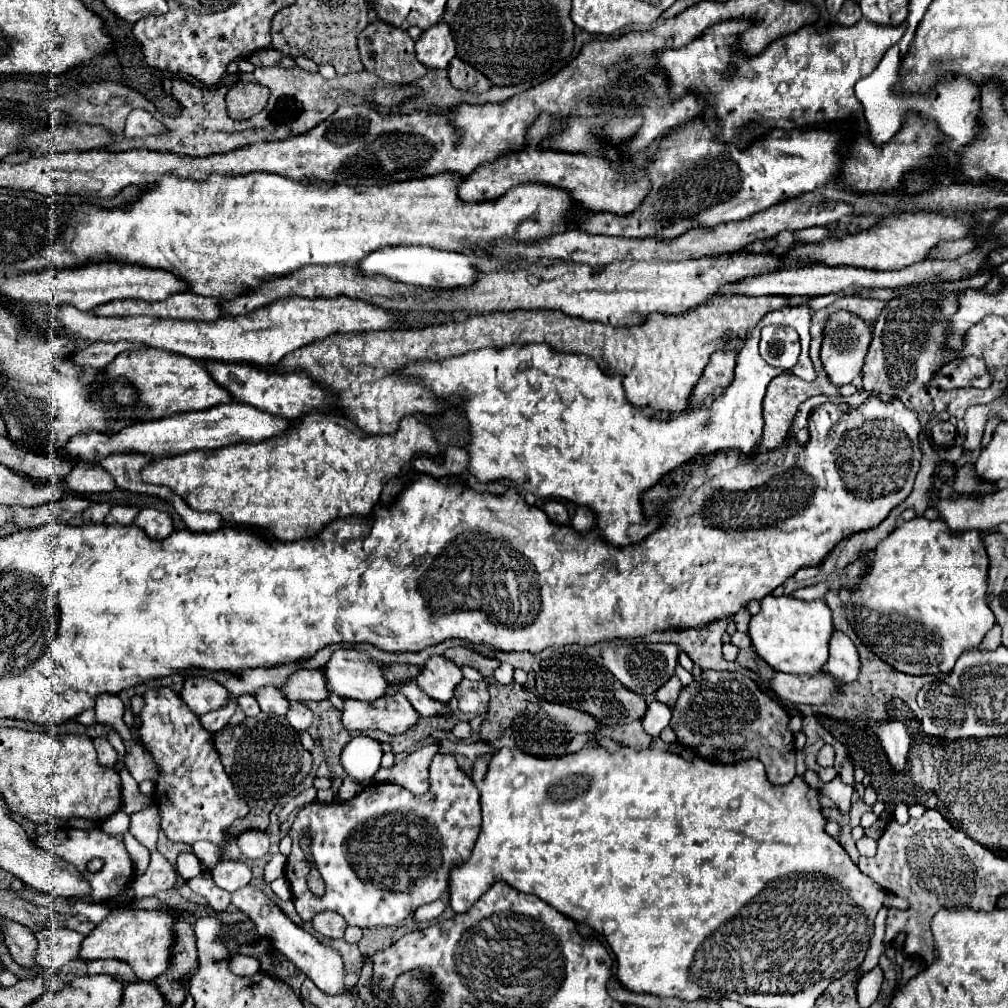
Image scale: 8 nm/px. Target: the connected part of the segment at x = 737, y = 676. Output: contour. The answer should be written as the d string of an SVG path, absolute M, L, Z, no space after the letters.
M709 670L707 676L699 676L687 688L681 690L675 706L671 728L677 734L677 740L695 750L695 754L715 760L715 762L739 762L743 758L757 758L765 764L769 782L777 782L777 786L787 784L795 778L795 738L789 730L791 716L783 710L779 702L769 698L759 690L759 686L743 672L713 672Z

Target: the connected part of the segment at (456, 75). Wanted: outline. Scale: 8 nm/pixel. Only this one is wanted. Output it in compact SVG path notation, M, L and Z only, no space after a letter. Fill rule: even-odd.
M453 58L453 62L447 68L447 76L449 76L453 88L469 90L473 94L481 94L491 88L491 82L479 70L475 70L473 66L465 64L459 58Z

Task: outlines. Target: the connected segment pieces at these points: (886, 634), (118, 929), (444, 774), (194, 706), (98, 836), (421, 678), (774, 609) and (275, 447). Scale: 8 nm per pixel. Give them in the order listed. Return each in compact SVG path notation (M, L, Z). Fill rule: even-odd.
M917 516L897 526L889 538L877 544L871 566L873 568L869 568L867 576L861 580L861 586L851 594L847 618L861 642L899 672L915 676L947 674L953 670L959 654L965 648L979 646L985 632L995 626L995 614L985 600L989 560L977 530L953 534L943 520L927 520Z
M113 906L107 918L103 918L95 930L83 940L81 958L83 960L101 960L101 958L115 958L127 962L139 980L149 978L155 980L159 974L169 970L171 954L175 946L175 924L179 920L189 920L189 924L197 922L195 914L177 912L177 910L137 910L125 906Z
M435 754L429 764L429 778L431 790L425 796L415 796L399 784L375 782L365 786L353 800L331 804L311 802L299 810L289 830L289 836L293 838L293 850L285 864L285 878L293 892L295 910L303 920L311 920L321 910L333 910L351 926L397 926L419 906L443 896L449 884L451 868L463 864L471 856L473 844L479 836L481 806L475 784L459 768L455 756ZM303 830L309 830L311 858L303 856L299 846ZM311 868L317 868L325 880L323 896L315 896L307 888L307 876Z
M189 676L185 678L181 698L197 716L201 716L221 708L229 700L229 692L219 682L213 682L211 678Z
M63 828L57 832L51 832L47 836L39 836L37 844L41 848L45 848L47 852L63 858L65 862L73 864L83 878L89 882L91 892L89 892L89 902L93 904L109 904L125 886L129 880L133 880L133 864L131 858L127 854L125 842L121 836L109 836L103 830L91 830L91 832L83 832L83 830L73 830L73 828ZM99 858L103 862L103 868L97 874L91 874L87 870L87 862Z
M433 656L427 660L415 680L425 694L437 698L437 702L447 702L453 696L453 688L463 680L463 672L447 658Z
M765 596L759 614L749 624L749 636L757 654L773 670L791 674L819 674L829 658L829 638L833 632L833 614L825 600L805 602L793 596Z
M307 412L301 418L297 418L297 426L293 426L289 434L267 438L267 442L231 444L217 450L197 450L179 456L157 458L151 460L151 464L145 470L141 470L141 478L145 478L145 482L149 484L169 486L193 510L217 512L223 516L227 524L259 530L263 528L265 532L273 534L279 542L297 542L315 538L329 522L337 518L367 518L373 506L377 504L385 482L393 476L399 476L403 466L409 466L409 462L419 452L437 456L439 448L433 438L433 432L413 416L401 418L399 428L393 434L369 436L363 434L359 428L355 432L353 422L349 422L345 416L323 416L321 412Z

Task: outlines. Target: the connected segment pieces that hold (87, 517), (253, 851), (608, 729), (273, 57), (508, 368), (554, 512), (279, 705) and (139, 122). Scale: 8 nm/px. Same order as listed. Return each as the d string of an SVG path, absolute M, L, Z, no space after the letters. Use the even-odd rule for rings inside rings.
M94 502L83 512L83 522L91 524L91 522L103 522L103 518L109 512L109 504L107 502Z
M249 830L239 836L239 846L241 846L241 854L245 858L251 858L251 860L263 858L270 847L269 836L263 832L257 832L257 830Z
M641 720L623 724L623 726L599 726L593 732L595 738L611 738L617 744L633 746L633 748L647 748L651 744L651 736L643 730Z
M265 48L265 50L255 52L255 54L249 58L249 62L255 64L255 66L285 66L285 68L297 66L293 58L281 54L281 52L275 50L275 48Z
M807 298L799 306L787 306L773 310L761 318L749 332L735 368L735 380L731 386L721 392L709 406L699 408L697 412L683 412L671 420L657 420L655 416L647 416L641 408L633 406L623 392L621 378L607 376L599 370L597 362L589 356L581 354L557 354L551 346L545 344L529 344L529 346L509 346L509 348L483 348L473 350L463 356L447 358L441 362L431 360L413 360L401 370L397 370L397 378L415 378L421 380L427 390L431 390L437 398L445 400L449 396L461 398L461 408L465 410L469 422L469 444L467 444L467 470L481 482L509 478L517 482L525 492L531 492L539 498L565 498L579 506L587 506L597 514L597 526L601 528L603 538L609 538L613 546L633 544L647 534L651 534L657 526L653 520L645 520L641 514L639 496L645 488L657 484L657 480L671 472L675 466L685 464L689 458L697 454L713 454L717 450L735 448L745 454L755 452L761 432L761 402L765 396L765 388L771 378L783 374L781 368L773 368L763 362L759 354L759 332L763 326L791 326L797 330L801 338L801 356L791 372L803 380L815 380L815 370L809 360L809 322L811 322L811 300Z
M549 500L549 502L545 502L543 510L545 510L545 514L549 516L549 520L553 520L553 522L557 522L557 524L569 522L567 508L565 508L565 504L559 502L559 500Z
M263 686L255 694L255 698L257 698L261 710L267 712L267 714L281 714L281 716L285 716L287 710L289 710L289 702L281 694L281 690L275 688L275 686Z
M131 110L123 128L125 138L145 138L167 134L167 128L161 120L151 116L147 110Z

